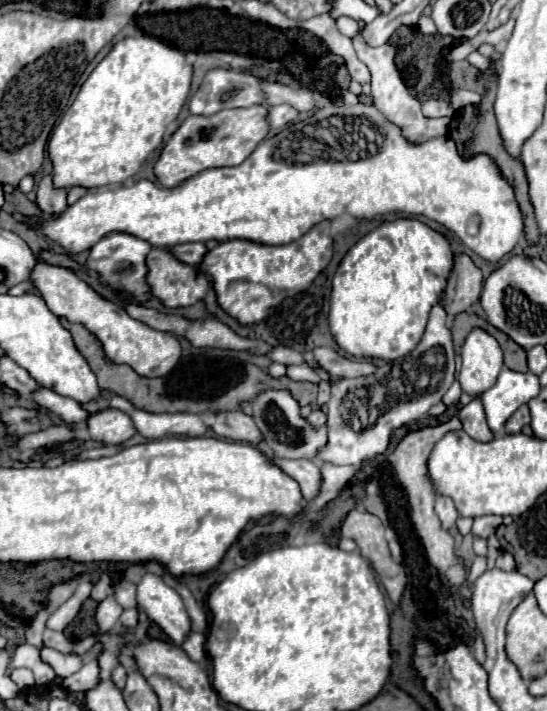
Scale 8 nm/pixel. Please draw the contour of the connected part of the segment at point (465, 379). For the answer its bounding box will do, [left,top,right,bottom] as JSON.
[458,329,502,395]

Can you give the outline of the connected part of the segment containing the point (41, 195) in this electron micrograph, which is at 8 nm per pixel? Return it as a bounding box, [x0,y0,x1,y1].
[36,175,68,213]

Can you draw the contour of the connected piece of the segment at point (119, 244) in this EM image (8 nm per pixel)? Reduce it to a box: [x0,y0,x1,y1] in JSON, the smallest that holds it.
[84,233,152,303]

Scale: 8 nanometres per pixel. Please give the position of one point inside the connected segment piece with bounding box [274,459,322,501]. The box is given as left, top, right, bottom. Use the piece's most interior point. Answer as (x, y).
(307, 474)

